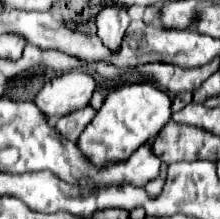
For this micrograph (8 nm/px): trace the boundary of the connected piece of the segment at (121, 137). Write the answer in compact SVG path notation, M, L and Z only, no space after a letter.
M133 82L113 88L97 116L89 122L85 132L79 136L77 146L91 164L105 166L111 162L127 160L139 146L157 136L157 132L171 120L171 100L167 92L159 90L149 82Z

